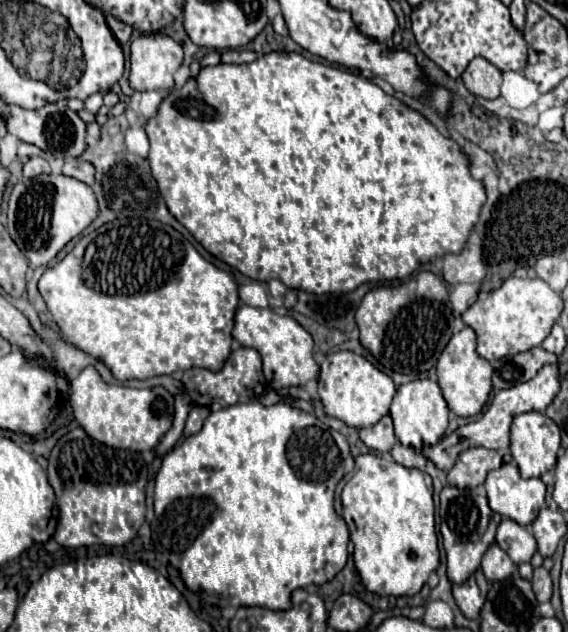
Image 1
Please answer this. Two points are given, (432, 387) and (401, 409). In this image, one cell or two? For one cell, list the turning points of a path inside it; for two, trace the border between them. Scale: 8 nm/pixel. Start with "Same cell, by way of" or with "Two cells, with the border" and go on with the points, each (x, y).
Same cell, by way of (417, 398)

